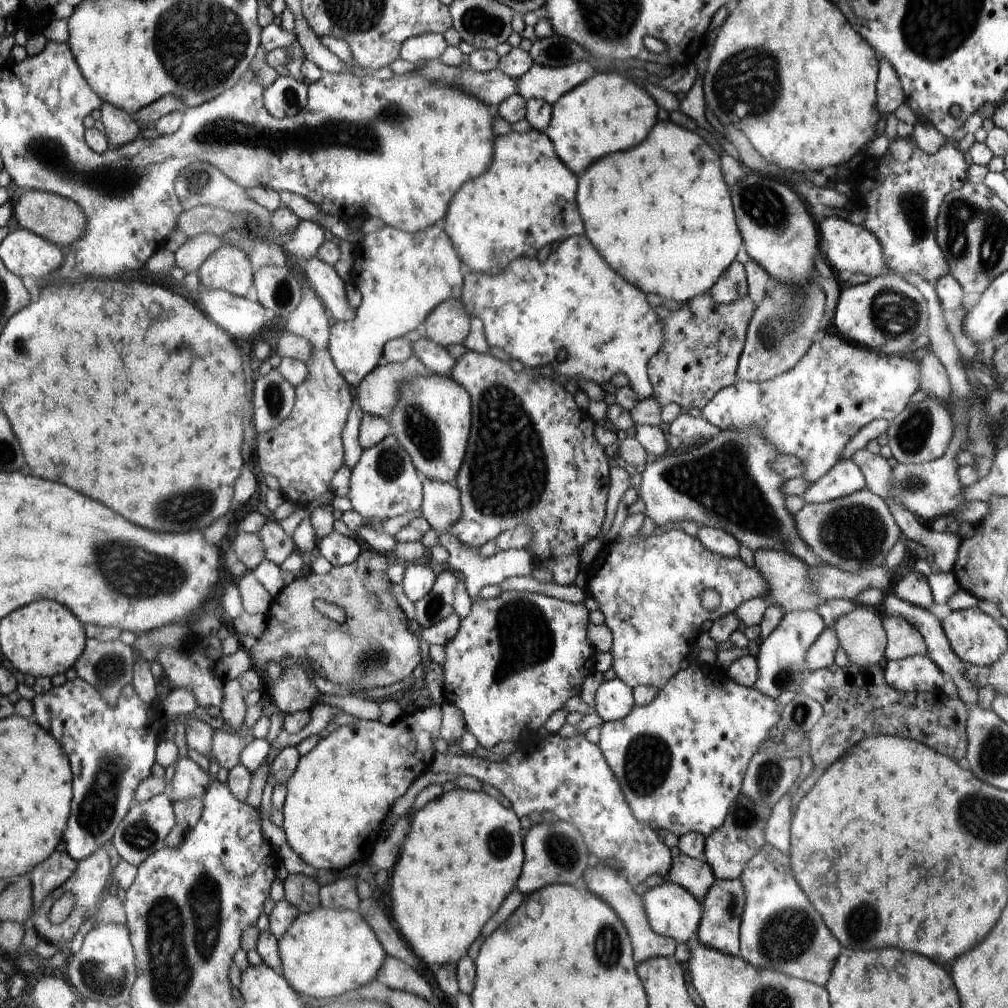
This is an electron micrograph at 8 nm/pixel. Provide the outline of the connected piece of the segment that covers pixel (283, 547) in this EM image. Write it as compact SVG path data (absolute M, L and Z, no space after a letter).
M274 519L266 521L257 535L262 541L265 558L280 566L294 552L295 542Z

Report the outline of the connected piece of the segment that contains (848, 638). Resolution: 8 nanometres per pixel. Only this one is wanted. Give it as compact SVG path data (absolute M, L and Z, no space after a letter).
M856 604L856 609L839 618L833 627L851 663L869 667L885 657L887 636L883 620L870 608Z

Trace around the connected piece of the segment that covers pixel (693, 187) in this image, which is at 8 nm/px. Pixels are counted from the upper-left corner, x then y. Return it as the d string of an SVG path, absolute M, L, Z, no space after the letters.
M661 120L656 122L652 126L648 138L642 144L638 144L636 148L630 148L630 152L624 150L624 152L616 152L610 156L602 156L602 160L592 162L584 172L581 172L578 177L576 200L578 214L580 214L584 225L584 235L588 237L588 240L598 250L603 260L610 265L610 268L614 268L614 272L618 272L626 282L633 284L646 294L652 292L652 294L658 294L666 300L686 303L690 302L696 295L708 293L724 274L724 271L736 261L738 253L744 249L743 240L736 224L730 188L722 178L720 158L721 156L714 152L714 148L708 142L704 142L696 134L696 131L690 132L682 126L676 126L674 122L662 122Z

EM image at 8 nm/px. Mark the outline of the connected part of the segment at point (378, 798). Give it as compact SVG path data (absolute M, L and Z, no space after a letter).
M432 705L405 713L392 724L355 719L331 733L323 733L318 744L300 757L294 774L287 780L282 830L290 848L317 871L324 868L339 872L356 863L368 862L374 845L380 841L384 818L391 812L394 800L400 798L433 761L437 753L434 739L441 736L442 715L441 705Z

